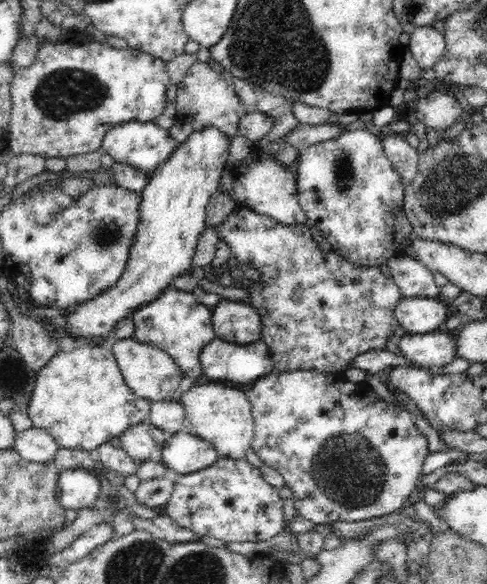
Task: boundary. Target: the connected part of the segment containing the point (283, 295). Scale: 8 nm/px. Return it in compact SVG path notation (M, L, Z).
M237 207L214 228L219 240L228 244L231 255L262 273L262 285L252 285L248 303L252 303L262 319L261 340L268 345L274 370L344 372L358 354L384 349L386 337L399 326L395 310L402 295L393 279L386 277L379 267L355 265L332 251L325 254L312 238L309 223L284 225Z

